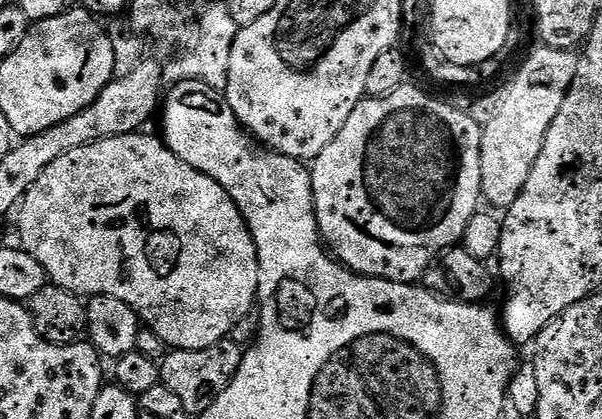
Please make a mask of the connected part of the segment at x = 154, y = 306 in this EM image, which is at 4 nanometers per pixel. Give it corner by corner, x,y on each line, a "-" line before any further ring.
137,132
126,136
114,136
106,140
98,140
86,144
86,148
74,148
74,152
66,152
54,160
38,176
38,180
26,192
20,201
18,215
20,214
20,242
19,245
48,274
48,282
69,290
71,294
81,296
95,296
105,294
122,300
122,304
130,304
134,312
140,317
141,323
152,330
168,347
173,350
197,350
210,348
214,344
225,341
228,334
248,313
253,313
258,302
258,256
256,245
244,217
238,212
234,200
210,176
190,168
173,150
168,149
159,137
151,138
148,132

